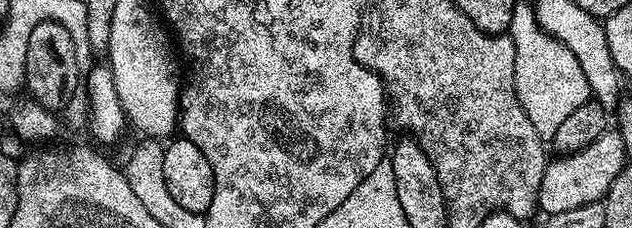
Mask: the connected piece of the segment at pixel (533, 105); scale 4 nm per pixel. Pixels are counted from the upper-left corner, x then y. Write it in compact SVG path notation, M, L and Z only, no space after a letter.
M534 30L530 42L530 56L542 56L542 60L538 60L538 70L534 74L528 74L528 80L524 78L524 86L520 86L520 80L514 80L516 94L520 98L520 106L524 106L524 114L528 114L528 122L536 126L536 134L552 138L552 130L560 130L564 118L568 118L568 114L572 114L576 106L584 106L591 99L588 78L584 76L584 70L569 50L546 32L536 34Z

